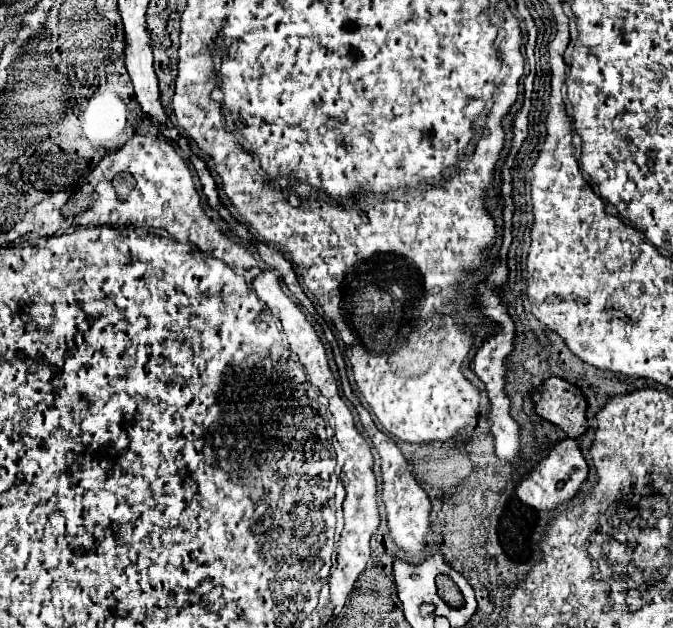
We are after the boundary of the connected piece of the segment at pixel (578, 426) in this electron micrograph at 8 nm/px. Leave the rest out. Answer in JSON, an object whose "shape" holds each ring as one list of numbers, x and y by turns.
{"shape":[[551,377,541,387,543,395,541,397,533,395,537,403,537,413,547,421,555,423,557,427,561,427,567,433,567,437,571,439,581,437,589,429,585,415,589,403,581,389,559,377]]}

